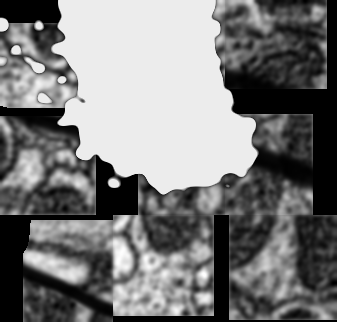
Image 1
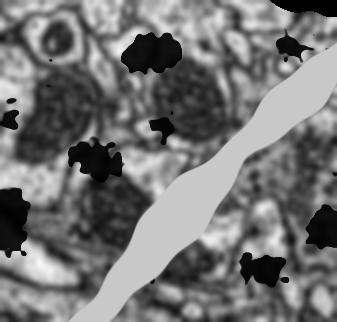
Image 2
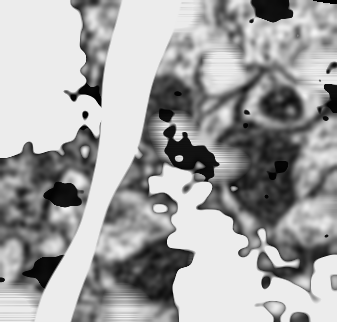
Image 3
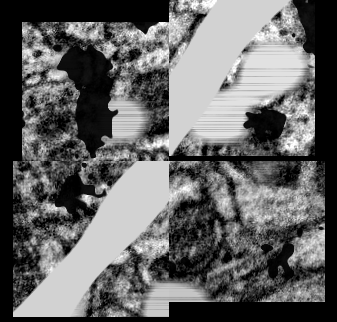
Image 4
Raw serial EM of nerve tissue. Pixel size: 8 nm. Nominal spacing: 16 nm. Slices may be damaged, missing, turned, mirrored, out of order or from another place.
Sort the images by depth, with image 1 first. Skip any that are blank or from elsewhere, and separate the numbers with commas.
1, 4, 2, 3

